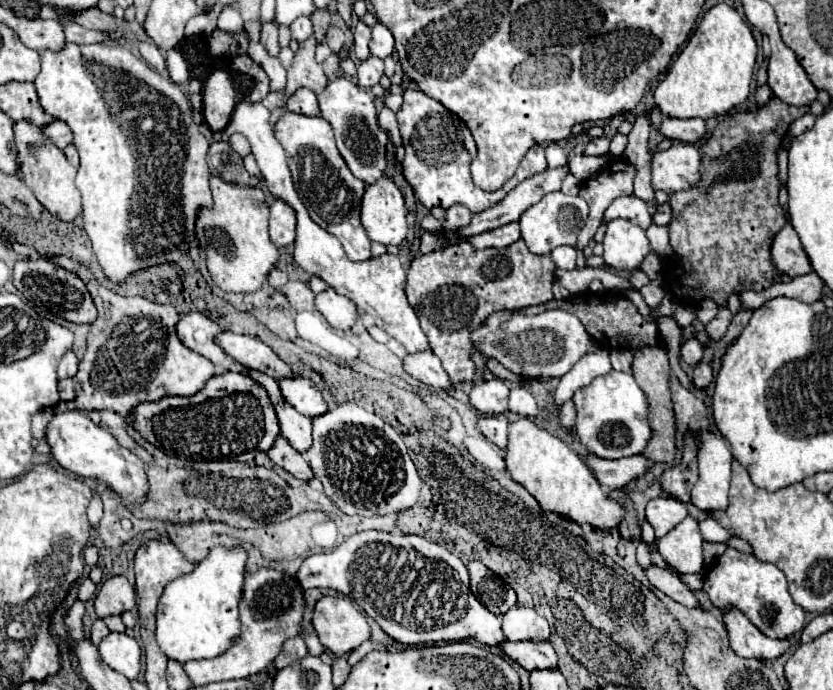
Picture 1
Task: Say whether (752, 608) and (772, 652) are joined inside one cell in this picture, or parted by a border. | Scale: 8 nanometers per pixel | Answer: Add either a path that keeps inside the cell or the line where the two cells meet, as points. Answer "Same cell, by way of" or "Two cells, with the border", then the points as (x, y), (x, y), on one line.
Two cells, with the border (720, 614), (728, 612), (733, 608), (739, 609), (765, 636), (774, 639), (789, 639)

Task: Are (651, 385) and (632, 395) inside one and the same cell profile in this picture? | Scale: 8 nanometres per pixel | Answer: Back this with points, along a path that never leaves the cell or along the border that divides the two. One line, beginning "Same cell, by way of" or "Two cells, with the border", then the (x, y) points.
Two cells, with the border (632, 373), (637, 384), (645, 393), (650, 406), (648, 421), (652, 428), (652, 438), (647, 444), (643, 455)

